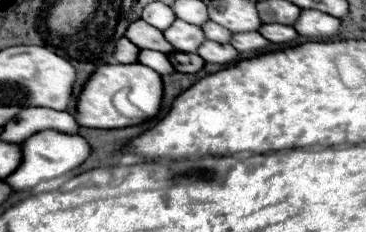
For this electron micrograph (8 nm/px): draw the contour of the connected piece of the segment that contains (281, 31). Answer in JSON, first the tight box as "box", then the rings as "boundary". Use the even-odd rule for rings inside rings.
{"box":[259,23,297,45],"boundary":[[[279,23],[261,25],[261,27],[259,27],[259,33],[261,33],[265,39],[269,39],[271,43],[277,43],[277,45],[281,45],[281,43],[291,43],[291,41],[295,41],[295,37],[297,37],[297,33],[295,33],[293,27],[289,27],[289,25],[279,25]]]}

